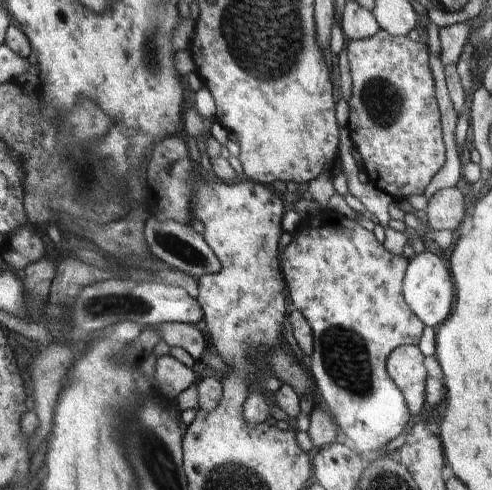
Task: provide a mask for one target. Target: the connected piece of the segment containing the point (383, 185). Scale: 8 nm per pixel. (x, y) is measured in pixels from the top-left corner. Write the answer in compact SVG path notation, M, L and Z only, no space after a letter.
M378 30L372 38L348 41L346 54L352 75L352 92L348 100L347 127L352 146L362 158L370 183L389 194L397 202L410 195L423 194L430 181L446 166L446 150L441 114L436 98L435 80L429 65L429 46L410 37L388 34Z

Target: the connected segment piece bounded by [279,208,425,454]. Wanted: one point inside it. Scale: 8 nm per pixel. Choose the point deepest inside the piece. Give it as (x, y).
(348, 286)

